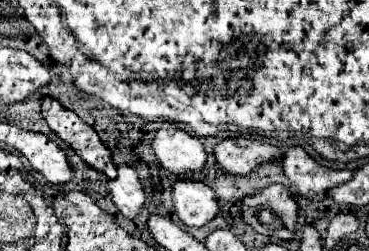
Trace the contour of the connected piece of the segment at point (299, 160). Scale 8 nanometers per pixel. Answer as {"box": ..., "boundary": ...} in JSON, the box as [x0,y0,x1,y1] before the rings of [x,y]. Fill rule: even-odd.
{"box":[280,147,352,199],"boundary":[[[290,147],[280,161],[292,187],[306,199],[324,199],[330,189],[352,179],[350,169],[326,169],[316,163],[302,147]]]}

